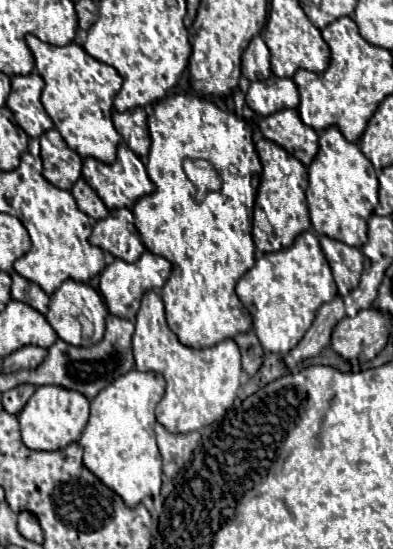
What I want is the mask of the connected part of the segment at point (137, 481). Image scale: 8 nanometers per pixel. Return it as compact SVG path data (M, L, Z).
M130 370L116 378L90 402L90 418L78 440L84 448L84 466L116 492L128 508L142 503L151 515L161 515L165 501L161 494L162 456L154 436L154 410L164 396L164 388L164 378L154 372Z

